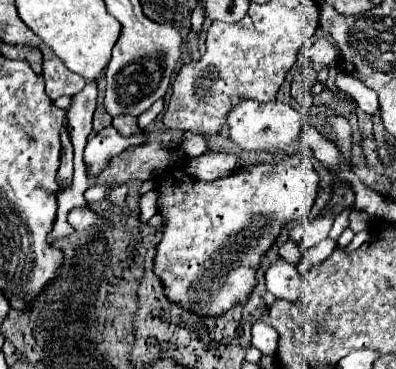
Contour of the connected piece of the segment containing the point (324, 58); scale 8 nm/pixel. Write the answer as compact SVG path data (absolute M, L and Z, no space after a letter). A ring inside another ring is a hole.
M319 37L315 39L309 47L307 47L307 65L315 71L323 69L325 65L331 65L337 61L337 49L333 47L333 41L327 37Z

